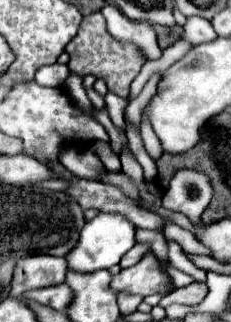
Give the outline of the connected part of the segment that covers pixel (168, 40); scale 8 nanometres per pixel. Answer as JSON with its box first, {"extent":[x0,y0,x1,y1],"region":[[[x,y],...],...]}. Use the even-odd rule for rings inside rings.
{"extent":[155,26,181,48],"region":[[[155,26],[155,32],[157,32],[157,38],[159,38],[159,46],[161,48],[167,48],[171,46],[173,42],[179,40],[181,36],[181,26],[171,26],[171,28],[165,28],[165,26]]]}

